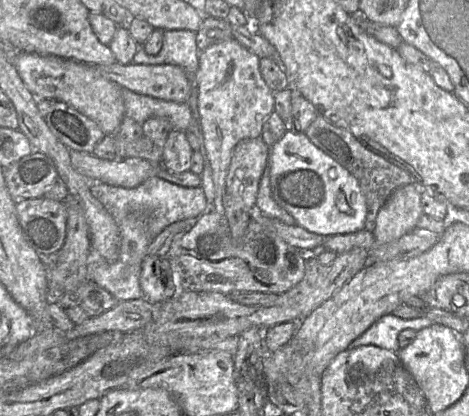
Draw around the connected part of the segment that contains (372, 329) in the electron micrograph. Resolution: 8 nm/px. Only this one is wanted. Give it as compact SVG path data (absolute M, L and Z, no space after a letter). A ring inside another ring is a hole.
M393 314L384 315L373 323L362 335L353 340L348 349L374 345L397 353L400 349L398 336L402 330L413 329L419 331L432 324L432 321L426 317L403 319Z

